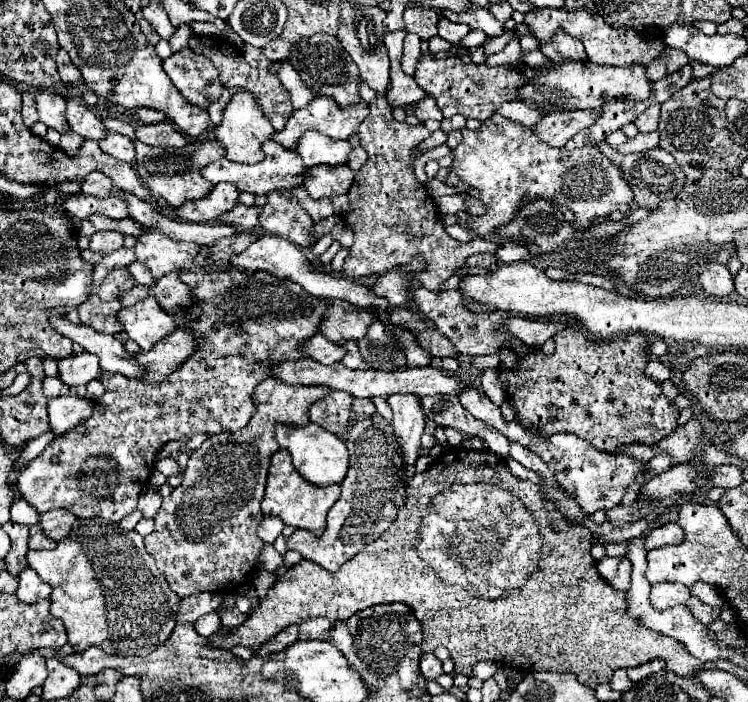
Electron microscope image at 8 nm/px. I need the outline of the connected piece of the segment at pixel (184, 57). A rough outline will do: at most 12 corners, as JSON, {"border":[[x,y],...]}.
{"border":[[183,48],[163,70],[187,102],[207,110],[223,92],[209,58]]}

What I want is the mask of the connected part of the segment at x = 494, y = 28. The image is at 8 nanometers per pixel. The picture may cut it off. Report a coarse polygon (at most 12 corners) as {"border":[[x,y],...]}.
{"border":[[487,8],[461,14],[443,10],[451,22],[483,30],[487,38],[503,34],[503,24]]}

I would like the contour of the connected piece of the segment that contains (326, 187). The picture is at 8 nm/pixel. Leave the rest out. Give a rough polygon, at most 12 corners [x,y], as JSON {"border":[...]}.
{"border":[[313,166],[303,188],[313,200],[347,194],[349,166]]}

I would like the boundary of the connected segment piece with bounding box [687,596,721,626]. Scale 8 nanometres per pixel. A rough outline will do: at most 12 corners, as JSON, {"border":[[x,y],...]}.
{"border":[[695,596],[687,606],[691,612],[709,626],[719,620],[721,608],[707,606]]}

